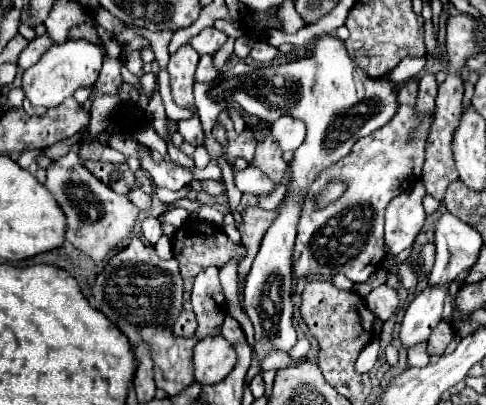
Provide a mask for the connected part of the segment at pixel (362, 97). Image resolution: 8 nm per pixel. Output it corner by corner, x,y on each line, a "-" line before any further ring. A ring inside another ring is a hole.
321,36
319,40
315,40
313,54
309,58
283,66
261,66
261,68
239,62
231,70
221,72
215,82
195,84
193,88
197,114
205,134
203,146
211,159
223,155
222,146
212,134
212,129
217,120
215,114
217,108
225,108
227,102
237,102
247,114
263,120
275,120
281,114
289,114
293,118
303,120
307,126
305,142
293,152
293,158
289,162
291,180
287,184
285,198
275,208
277,218
273,220
273,224
269,226
267,234
261,240
259,254
255,256
255,262
251,266
245,284
245,312
255,328
253,350
259,364
273,350
289,352
297,344
297,330
293,326
293,302
289,294
291,254
297,224
301,218
301,208
305,204
311,184
325,168
345,158
359,138
371,134
375,128
381,128
395,114
397,84
385,78
373,80
365,76
363,70
357,68
345,52
347,50
343,40
335,36
-
275,104
287,104
287,106
277,108
277,112
281,112
277,114

